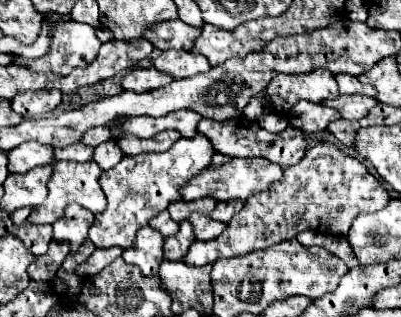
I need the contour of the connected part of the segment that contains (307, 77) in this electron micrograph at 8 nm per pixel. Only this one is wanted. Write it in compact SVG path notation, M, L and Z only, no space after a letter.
M314 69L314 73L296 73L294 77L284 73L276 75L274 81L270 81L266 87L266 93L280 115L286 115L300 99L320 103L340 95L334 73L326 69Z

